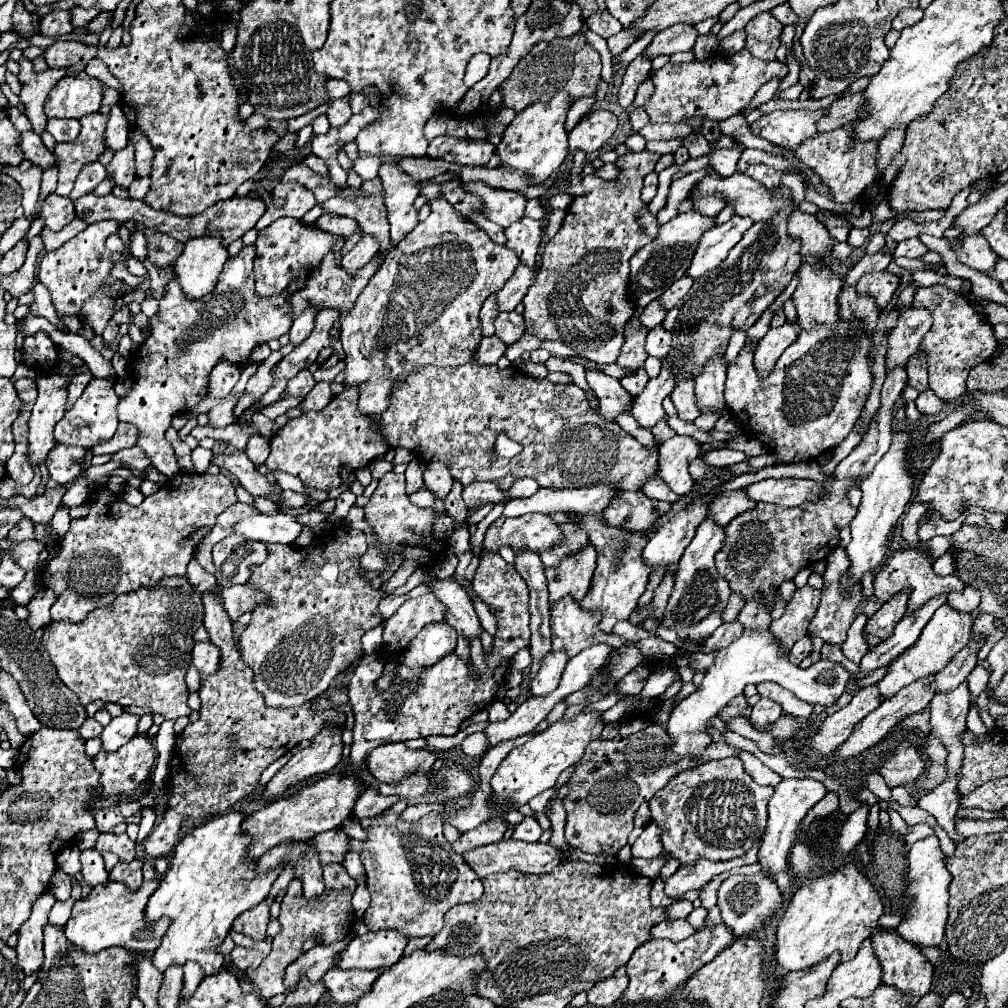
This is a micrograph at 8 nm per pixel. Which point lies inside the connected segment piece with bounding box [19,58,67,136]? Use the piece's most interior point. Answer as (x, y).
(36, 86)

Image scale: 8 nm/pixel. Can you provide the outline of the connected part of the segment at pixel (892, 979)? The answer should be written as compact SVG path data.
M879 928L879 930L871 936L871 944L873 944L873 952L875 952L875 956L877 956L877 960L879 960L881 968L883 968L883 978L881 978L881 980L883 980L885 984L893 984L893 986L895 986L895 988L899 988L901 992L909 992L909 994L911 994L911 998L913 998L913 1004L915 1004L915 1000L919 1000L919 996L923 996L923 994L931 988L933 966L929 964L929 960L923 956L923 952L921 952L915 944L911 944L911 942L903 940L903 936L899 936L899 932L897 932L897 930Z

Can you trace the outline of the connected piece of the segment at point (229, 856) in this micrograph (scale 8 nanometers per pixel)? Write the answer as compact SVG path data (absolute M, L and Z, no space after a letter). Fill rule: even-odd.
M227 812L189 832L177 844L167 874L151 894L145 908L145 920L157 922L163 916L171 920L159 948L151 954L151 962L161 974L169 966L183 966L189 960L195 960L205 976L219 972L225 958L217 948L229 934L233 920L245 910L261 904L275 878L281 874L283 866L279 864L277 872L255 876L255 860L247 860L245 854L251 838L239 828L243 816L241 812Z

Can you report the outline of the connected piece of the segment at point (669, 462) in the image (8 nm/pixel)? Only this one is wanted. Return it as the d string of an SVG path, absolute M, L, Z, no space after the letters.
M675 436L659 446L659 476L677 496L691 492L693 478L687 468L697 456L697 440L689 436Z

